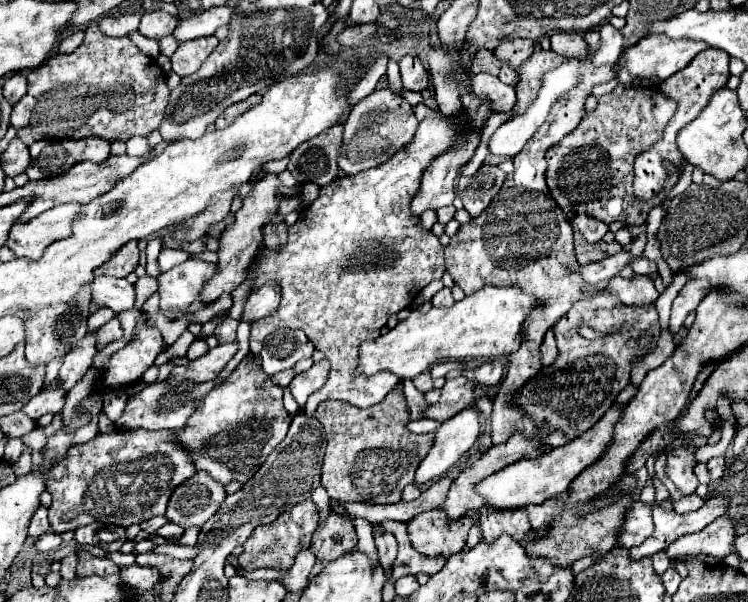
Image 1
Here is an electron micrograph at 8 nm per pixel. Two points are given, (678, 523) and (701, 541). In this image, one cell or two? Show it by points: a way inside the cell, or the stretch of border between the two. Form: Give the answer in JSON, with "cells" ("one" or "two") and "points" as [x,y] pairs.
{"cells":"two","points":[[665,551],[684,534],[702,531],[727,513]]}

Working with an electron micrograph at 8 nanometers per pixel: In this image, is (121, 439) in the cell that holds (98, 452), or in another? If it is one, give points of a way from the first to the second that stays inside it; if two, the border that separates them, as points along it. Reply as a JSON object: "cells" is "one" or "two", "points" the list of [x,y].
{"cells":"one","points":[[109,442]]}

